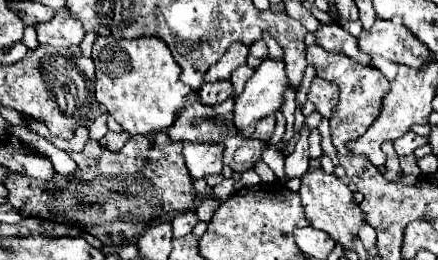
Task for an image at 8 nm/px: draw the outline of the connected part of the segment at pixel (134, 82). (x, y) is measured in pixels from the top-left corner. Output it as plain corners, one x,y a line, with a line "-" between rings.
99,36
93,44
95,62
95,98
129,134
153,134
167,130
177,112
193,90
179,80
181,68
173,60
171,50
157,36
139,40
115,40
115,36

